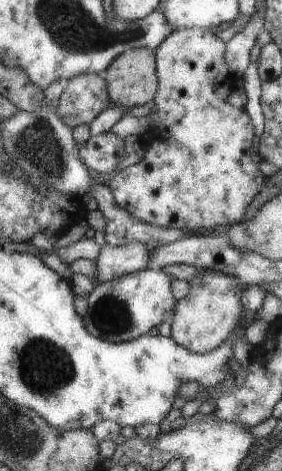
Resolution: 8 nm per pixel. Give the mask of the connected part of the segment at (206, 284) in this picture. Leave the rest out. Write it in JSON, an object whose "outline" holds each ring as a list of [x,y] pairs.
{"outline":[[[197,269],[193,280],[188,280],[187,294],[175,301],[175,314],[170,323],[170,337],[181,348],[203,354],[217,348],[235,328],[243,304],[241,294],[246,284],[239,284],[233,276],[215,270]]]}

